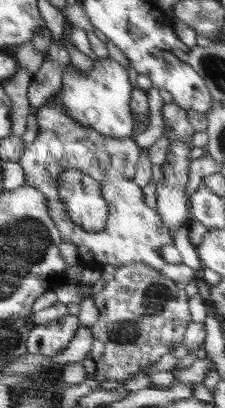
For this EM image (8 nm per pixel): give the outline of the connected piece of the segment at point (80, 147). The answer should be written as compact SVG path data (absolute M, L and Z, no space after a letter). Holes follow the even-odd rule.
M58 93L52 94L34 110L38 122L35 141L28 145L17 162L25 174L25 182L37 188L49 208L49 216L59 230L62 240L73 242L77 246L78 260L84 263L86 270L98 274L106 264L115 267L131 263L143 263L171 278L179 286L192 283L198 275L193 268L185 264L171 264L161 257L161 246L174 244L169 230L164 227L157 212L147 207L142 188L134 182L136 165L141 157L141 149L133 139L127 137L111 140L100 132L87 128L73 120L56 103ZM67 169L77 169L91 176L101 185L102 196L108 205L108 220L101 232L83 230L69 220L67 210L58 196L57 179Z

